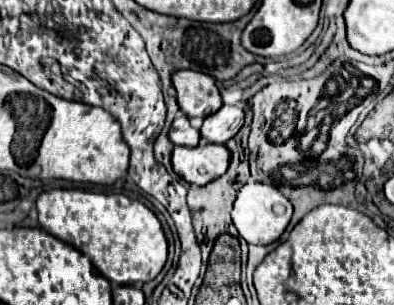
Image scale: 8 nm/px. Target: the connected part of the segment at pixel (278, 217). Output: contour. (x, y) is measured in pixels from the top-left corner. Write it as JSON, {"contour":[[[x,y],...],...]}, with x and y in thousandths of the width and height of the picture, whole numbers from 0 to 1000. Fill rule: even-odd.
{"contour":[[[673,600],[617,607],[596,652],[591,692],[586,692],[591,738],[602,744],[607,770],[627,797],[642,797],[642,803],[683,803],[693,790],[703,790],[713,777],[713,764],[723,757],[739,705],[744,705],[744,679],[728,659],[728,646],[718,646],[703,620],[693,620],[688,607],[673,607]]]}

